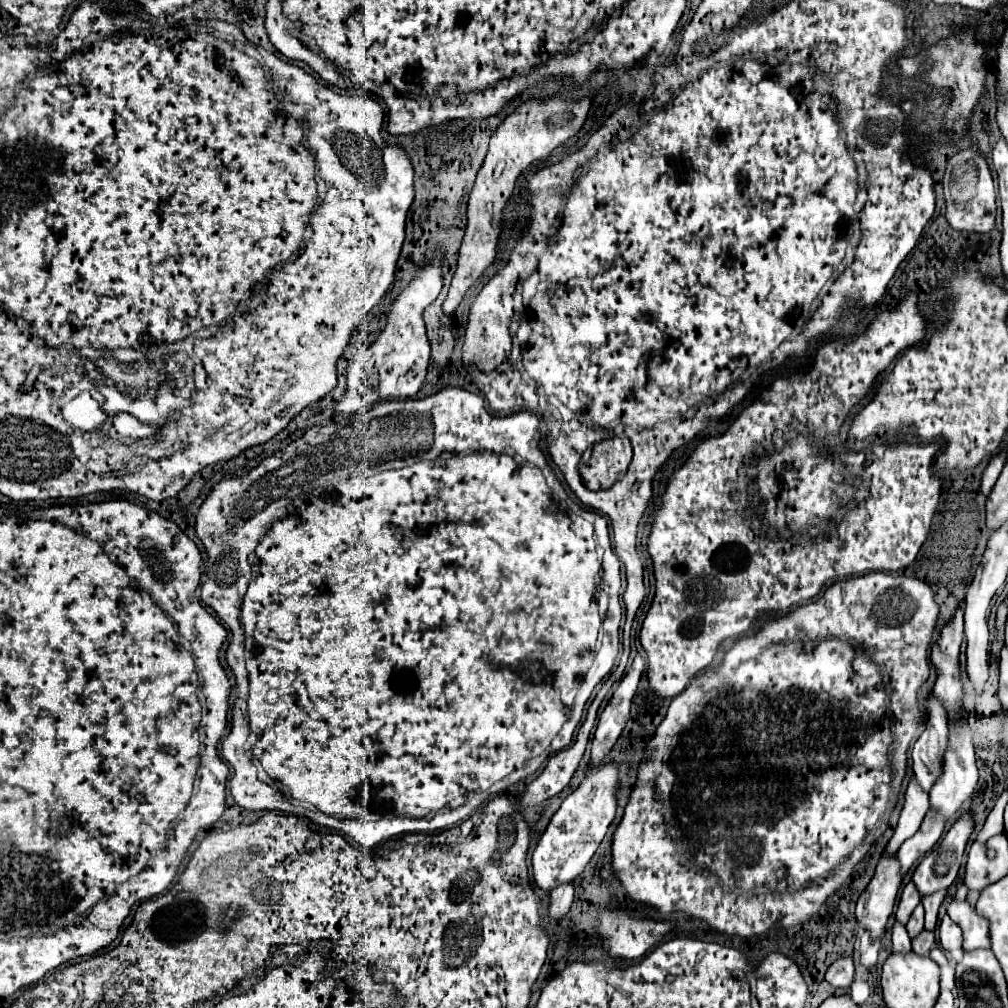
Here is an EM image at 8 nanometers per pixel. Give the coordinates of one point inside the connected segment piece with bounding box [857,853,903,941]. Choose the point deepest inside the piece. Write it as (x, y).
(875, 905)

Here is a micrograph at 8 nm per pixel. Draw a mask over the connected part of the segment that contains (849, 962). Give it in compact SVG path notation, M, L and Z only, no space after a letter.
M841 957L837 959L825 975L825 981L829 981L833 987L843 987L847 989L853 983L853 959L851 957Z

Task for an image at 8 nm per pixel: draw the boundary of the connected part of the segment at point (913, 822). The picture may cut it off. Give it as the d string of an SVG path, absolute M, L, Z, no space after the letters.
M911 777L909 787L905 791L905 805L903 805L903 811L899 817L899 825L887 845L889 853L895 853L905 839L915 835L915 831L919 829L927 811L929 811L929 793L921 791L921 785L917 783L917 779Z

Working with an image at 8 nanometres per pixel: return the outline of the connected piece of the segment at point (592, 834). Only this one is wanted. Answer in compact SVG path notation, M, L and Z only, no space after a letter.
M615 763L601 765L593 771L587 779L581 781L579 789L573 791L551 817L545 833L541 835L531 867L533 867L533 881L543 891L551 891L561 883L571 883L581 877L585 865L591 861L593 853L597 851L599 843L603 841L607 827L611 825L617 809L615 791L619 785L619 767Z

